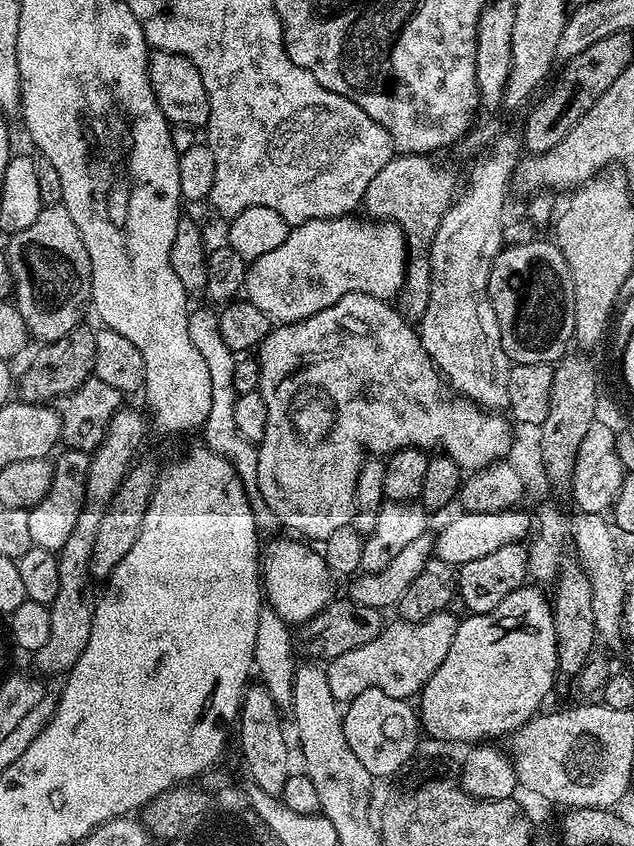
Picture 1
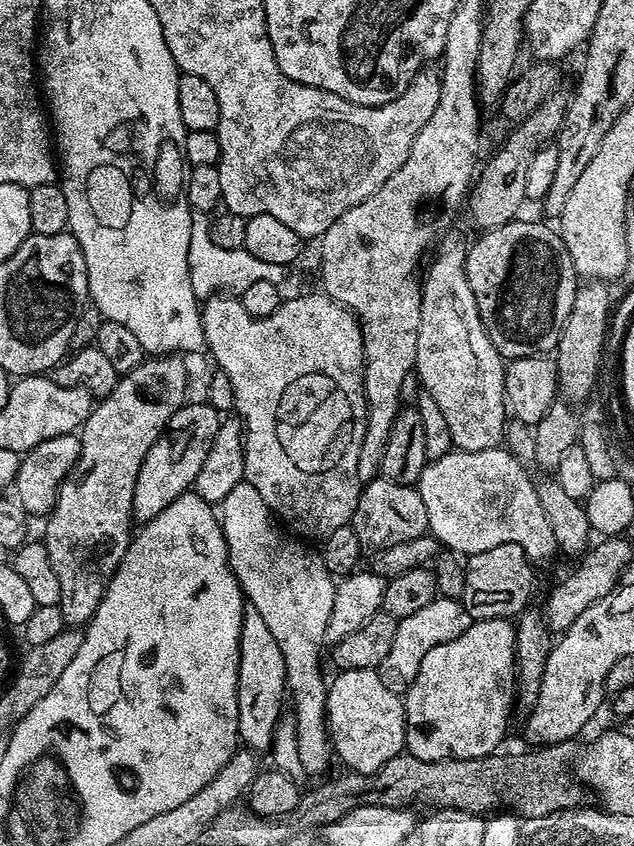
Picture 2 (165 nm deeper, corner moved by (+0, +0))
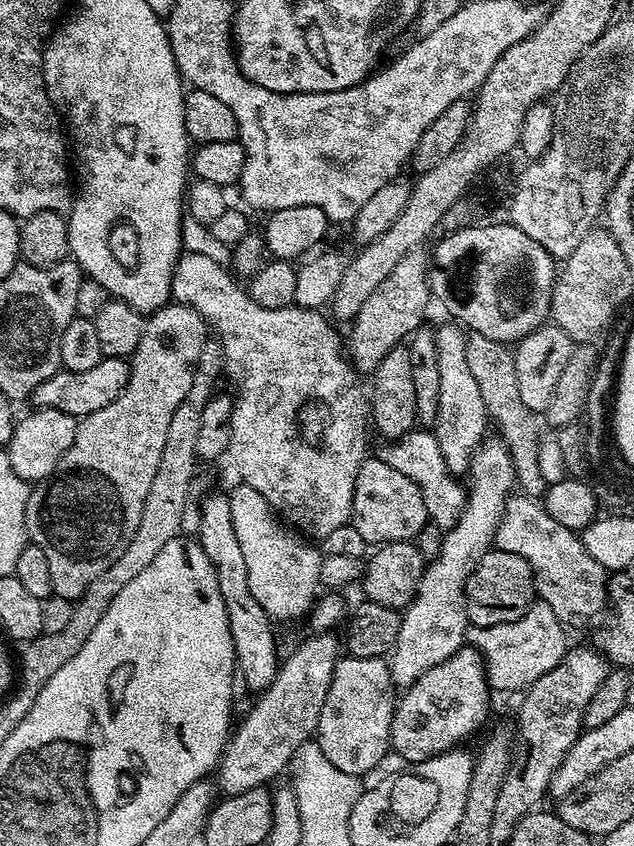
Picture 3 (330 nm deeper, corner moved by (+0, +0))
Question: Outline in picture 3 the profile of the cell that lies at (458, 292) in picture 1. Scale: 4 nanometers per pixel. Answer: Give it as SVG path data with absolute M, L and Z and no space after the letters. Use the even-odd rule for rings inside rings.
M447 322L435 329L436 345L438 346L438 414L434 431L438 450L442 450L444 467L453 476L460 478L467 473L476 447L486 439L490 419L487 408L483 404L482 393L478 382L470 374L469 363L466 362L466 344L468 337L455 323Z

